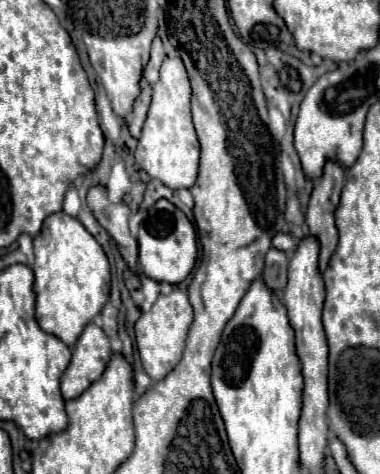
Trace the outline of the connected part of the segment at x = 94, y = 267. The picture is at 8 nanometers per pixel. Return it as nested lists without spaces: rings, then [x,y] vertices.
[[[57,211],[45,219],[41,231],[33,237],[33,245],[39,327],[73,347],[85,323],[91,323],[109,299],[111,277],[107,255],[93,235],[85,231],[83,223],[71,215],[65,215],[65,211]]]

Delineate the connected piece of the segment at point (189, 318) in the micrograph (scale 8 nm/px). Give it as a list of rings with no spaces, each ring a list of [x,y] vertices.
[[[177,287],[169,295],[159,295],[153,307],[145,315],[141,315],[139,321],[135,323],[135,339],[143,361],[143,369],[153,381],[163,379],[179,363],[191,323],[193,323],[193,307],[187,295]]]

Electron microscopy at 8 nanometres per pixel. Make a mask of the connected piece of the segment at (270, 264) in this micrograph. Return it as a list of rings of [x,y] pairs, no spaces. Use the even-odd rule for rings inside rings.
[[[275,247],[269,249],[265,255],[265,269],[263,269],[263,281],[273,291],[283,291],[287,285],[287,263],[289,255],[285,251],[279,251]]]

